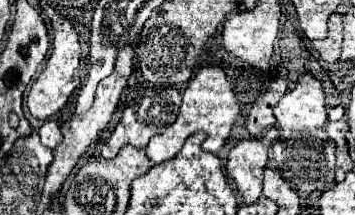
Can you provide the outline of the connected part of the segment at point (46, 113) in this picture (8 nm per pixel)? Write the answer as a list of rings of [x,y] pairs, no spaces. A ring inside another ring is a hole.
[[[67,19],[61,21],[53,21],[53,43],[51,43],[51,55],[45,63],[45,69],[41,71],[41,75],[35,79],[35,83],[31,85],[31,91],[27,95],[27,107],[29,113],[35,119],[45,121],[47,117],[55,115],[69,99],[69,95],[79,87],[81,79],[79,79],[79,59],[81,59],[81,49],[79,49],[79,39],[77,33],[73,29],[73,25]]]

